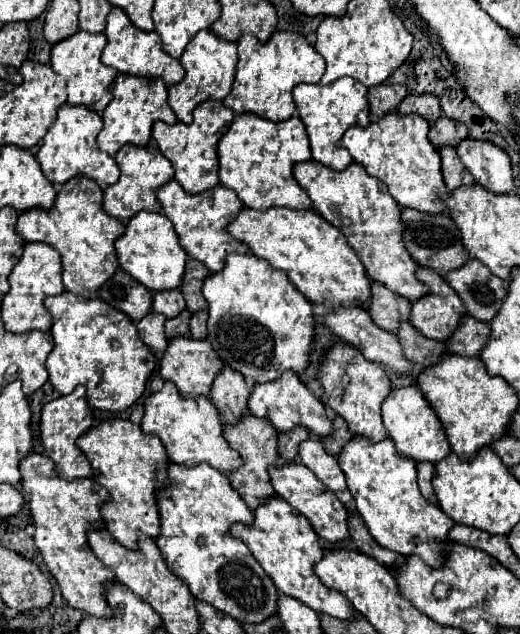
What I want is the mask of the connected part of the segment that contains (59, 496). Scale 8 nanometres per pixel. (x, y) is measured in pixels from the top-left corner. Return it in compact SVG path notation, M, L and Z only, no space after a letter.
M29 453L25 459L21 459L19 463L19 471L21 471L21 487L23 491L27 491L29 495L29 509L31 509L31 517L33 517L33 527L35 527L35 547L41 551L41 557L49 569L49 573L53 575L53 579L57 581L61 595L67 597L67 603L87 615L111 615L111 609L103 597L103 583L115 579L111 569L105 569L105 565L95 557L95 553L91 551L89 543L87 543L87 529L89 527L99 527L101 521L101 501L105 501L107 493L105 489L101 489L93 479L73 479L73 481L65 481L61 477L57 477L55 469L53 469L53 461L47 455L39 455L39 453Z

